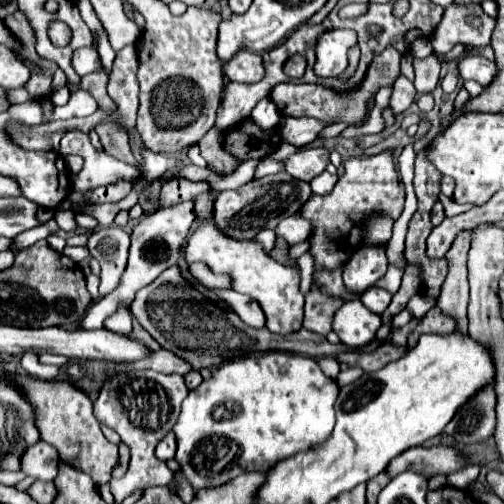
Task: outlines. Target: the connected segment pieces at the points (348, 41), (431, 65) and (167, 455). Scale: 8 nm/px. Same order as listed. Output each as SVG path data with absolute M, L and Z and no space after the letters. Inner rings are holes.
M331 30L319 38L315 74L321 78L339 76L347 68L347 50L357 44L357 32Z
M427 56L425 60L421 60L421 64L413 64L413 68L415 68L413 86L415 86L417 94L433 92L433 88L439 82L439 68L441 68L437 58L435 56Z
M167 434L161 442L159 442L159 446L157 446L157 456L163 460L163 462L167 462L167 460L171 460L173 456L175 456L175 434Z

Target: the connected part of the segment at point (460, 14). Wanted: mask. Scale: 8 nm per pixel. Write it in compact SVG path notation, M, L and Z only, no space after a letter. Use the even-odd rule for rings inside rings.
M451 2L445 8L443 20L433 32L431 44L435 52L449 52L455 44L487 46L495 20L489 18L479 4L457 4Z

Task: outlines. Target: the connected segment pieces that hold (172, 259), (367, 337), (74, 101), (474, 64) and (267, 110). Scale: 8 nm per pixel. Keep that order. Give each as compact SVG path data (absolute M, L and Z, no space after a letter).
M187 200L187 202L173 204L173 206L159 206L157 210L153 210L151 214L147 214L133 226L129 262L127 262L127 270L123 274L123 284L119 284L119 290L115 290L115 294L109 294L107 298L91 304L91 308L87 310L87 314L83 316L83 322L79 322L79 326L87 328L87 330L103 328L103 318L107 318L107 314L111 314L111 310L115 310L115 306L119 306L119 302L131 304L135 298L135 292L139 288L151 284L163 270L167 270L179 262L179 258L183 254L183 244L189 236L193 222L197 220L193 204L195 204L193 200Z
M361 300L345 302L337 308L333 316L333 332L339 340L351 350L359 350L375 340L375 334L381 326L381 316L373 314L363 306Z
M77 90L71 94L71 98L65 106L55 106L53 118L67 120L67 118L75 118L75 116L91 116L97 108L99 106L97 106L95 98L87 90Z
M469 54L459 62L459 74L463 80L475 80L479 82L483 88L487 88L493 78L497 76L497 64L493 60Z
M263 98L263 102L259 102L259 106L253 108L251 118L263 132L277 128L281 122L281 114L279 114L279 110L275 110L275 104L269 98Z

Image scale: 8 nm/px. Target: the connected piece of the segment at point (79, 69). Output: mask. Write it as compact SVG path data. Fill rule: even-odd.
M91 46L91 48L83 48L83 50L77 50L73 54L73 68L79 76L85 76L89 72L95 72L97 68L101 66L101 60L97 56L97 50Z

